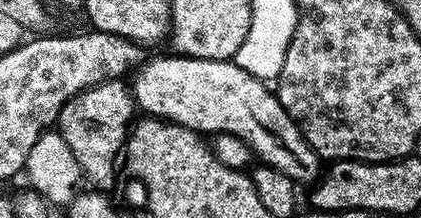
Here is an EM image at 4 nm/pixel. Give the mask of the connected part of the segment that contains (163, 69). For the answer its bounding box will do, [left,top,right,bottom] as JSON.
[132,56,324,185]

